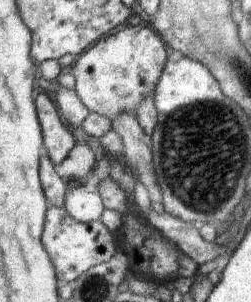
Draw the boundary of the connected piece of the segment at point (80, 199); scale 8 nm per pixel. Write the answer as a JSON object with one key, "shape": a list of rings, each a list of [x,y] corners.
{"shape":[[[85,185],[69,186],[64,197],[67,213],[79,223],[93,223],[100,221],[104,205],[100,193],[87,191]]]}

